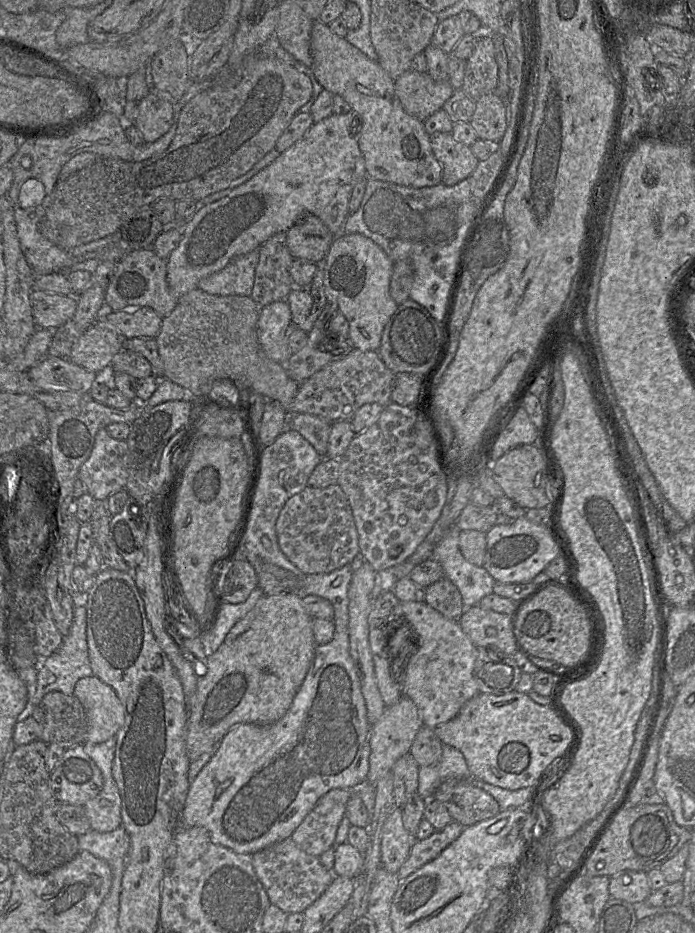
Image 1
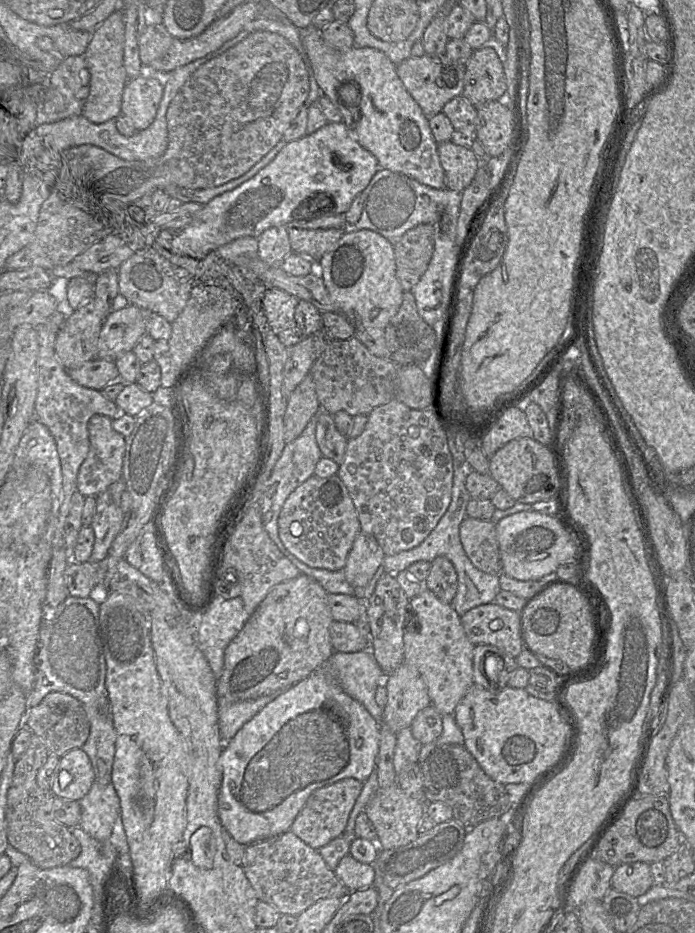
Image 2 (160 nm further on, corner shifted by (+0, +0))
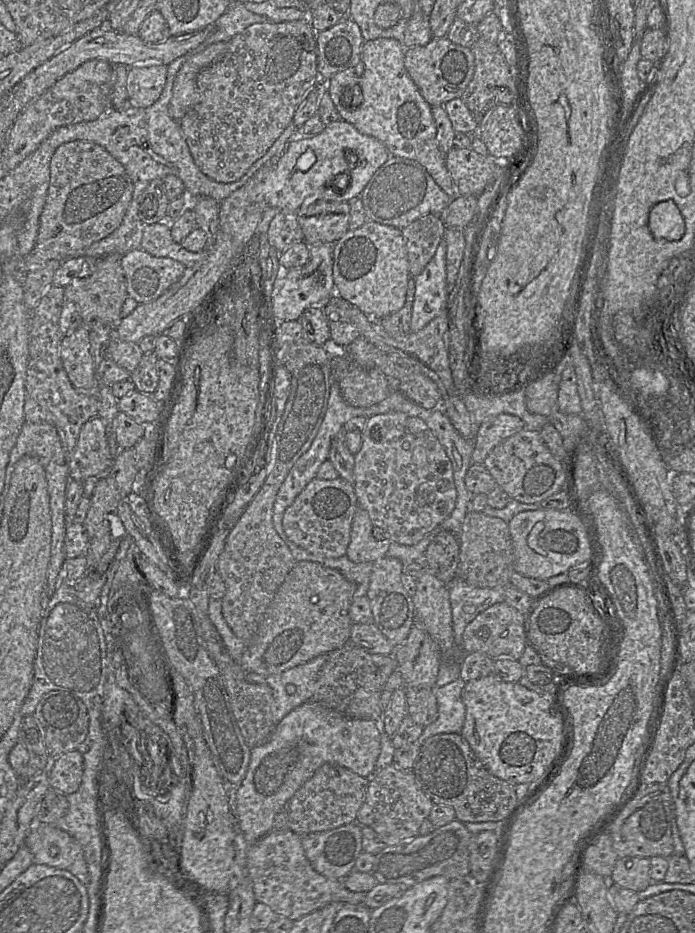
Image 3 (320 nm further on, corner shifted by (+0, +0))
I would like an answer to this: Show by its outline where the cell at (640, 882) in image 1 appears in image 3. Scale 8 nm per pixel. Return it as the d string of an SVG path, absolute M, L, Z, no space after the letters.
M624 857L618 858L612 874L608 879L609 883L615 883L623 888L629 889L636 893L645 890L651 884L660 882L652 882L650 859L646 857Z

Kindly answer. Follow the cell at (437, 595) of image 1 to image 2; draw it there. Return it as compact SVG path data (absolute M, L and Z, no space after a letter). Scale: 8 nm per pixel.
M444 556L436 557L423 584L440 601L451 604L457 591L457 574L451 561Z

